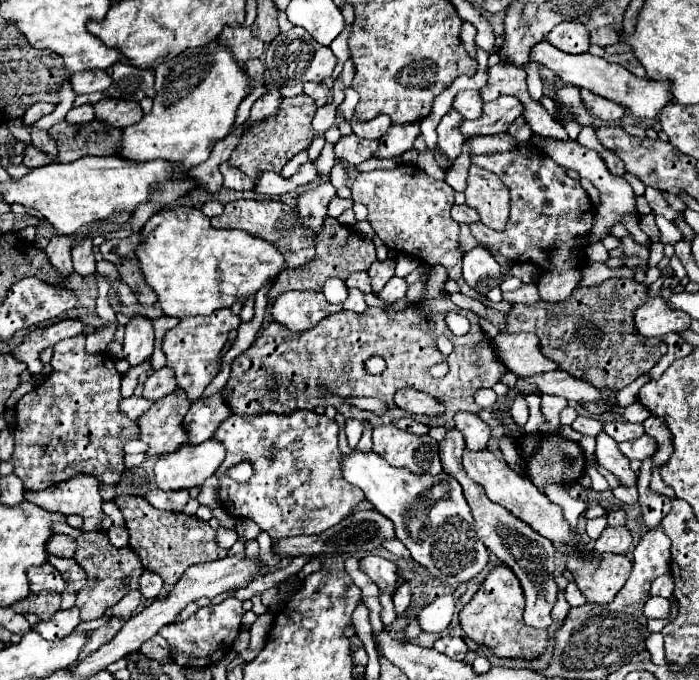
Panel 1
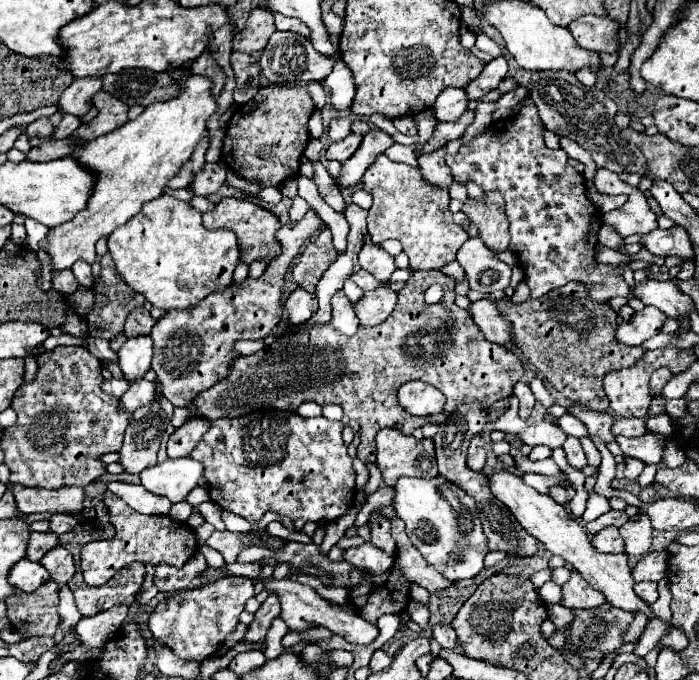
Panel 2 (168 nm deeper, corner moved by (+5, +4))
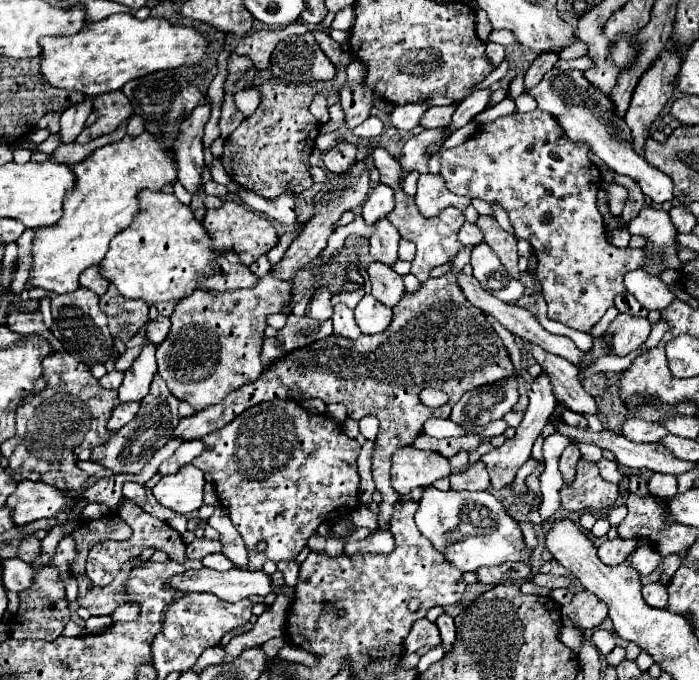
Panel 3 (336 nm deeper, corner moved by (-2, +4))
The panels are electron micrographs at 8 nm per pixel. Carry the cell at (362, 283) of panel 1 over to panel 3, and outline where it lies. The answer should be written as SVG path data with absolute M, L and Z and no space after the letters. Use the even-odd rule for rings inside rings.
M371 262L367 274L371 282L371 294L385 306L393 308L405 292L403 276L399 276L391 266L381 262Z

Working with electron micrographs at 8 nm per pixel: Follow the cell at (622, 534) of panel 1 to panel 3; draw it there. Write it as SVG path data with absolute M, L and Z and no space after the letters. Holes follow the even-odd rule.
M615 538L615 540L603 540L603 544L599 546L599 558L605 562L605 564L621 564L621 560L625 560L631 552L635 552L637 548L637 540L635 538L629 538L629 540L623 540L623 538Z

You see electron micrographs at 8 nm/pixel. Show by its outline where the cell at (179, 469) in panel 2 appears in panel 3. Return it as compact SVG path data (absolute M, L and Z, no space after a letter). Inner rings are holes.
M187 464L179 472L163 476L153 488L153 496L165 508L171 508L179 514L187 514L203 504L203 486L205 478L199 468Z

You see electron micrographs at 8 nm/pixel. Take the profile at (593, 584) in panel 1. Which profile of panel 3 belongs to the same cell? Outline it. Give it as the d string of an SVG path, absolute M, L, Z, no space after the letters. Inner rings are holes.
M577 592L569 606L563 608L563 616L569 616L579 624L581 630L591 630L607 618L607 604L591 592Z

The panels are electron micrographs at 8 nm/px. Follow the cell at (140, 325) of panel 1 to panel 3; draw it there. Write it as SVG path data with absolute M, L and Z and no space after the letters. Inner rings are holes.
M145 344L141 354L133 360L131 370L125 372L123 384L119 388L119 398L121 402L129 400L141 400L149 394L149 386L157 374L157 364L155 364L155 346Z

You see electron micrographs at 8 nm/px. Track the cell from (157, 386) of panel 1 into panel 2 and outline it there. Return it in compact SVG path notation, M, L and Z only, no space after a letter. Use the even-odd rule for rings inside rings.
M136 380L130 384L130 390L120 398L120 408L134 412L140 406L146 406L154 400L154 384L148 380Z

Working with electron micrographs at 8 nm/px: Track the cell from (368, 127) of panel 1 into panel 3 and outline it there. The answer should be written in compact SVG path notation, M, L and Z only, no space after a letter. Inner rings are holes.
M369 116L363 124L359 124L357 128L353 128L353 134L361 136L361 138L375 138L381 132L383 132L383 122L377 116Z

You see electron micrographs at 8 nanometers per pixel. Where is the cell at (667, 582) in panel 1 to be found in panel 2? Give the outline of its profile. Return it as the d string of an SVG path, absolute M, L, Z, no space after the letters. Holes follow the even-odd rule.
M638 582L634 586L634 592L646 602L646 604L654 604L658 600L658 588L656 582Z

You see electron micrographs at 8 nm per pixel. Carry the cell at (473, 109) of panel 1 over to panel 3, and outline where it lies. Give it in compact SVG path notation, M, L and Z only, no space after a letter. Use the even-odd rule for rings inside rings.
M449 104L449 106L433 106L427 108L427 112L421 118L421 126L423 128L445 128L449 126L449 120L453 116L453 108L457 104Z

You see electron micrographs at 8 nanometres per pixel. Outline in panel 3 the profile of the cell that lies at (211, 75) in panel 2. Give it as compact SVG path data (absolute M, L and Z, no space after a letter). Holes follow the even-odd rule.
M205 94L205 102L199 104L191 118L183 122L183 128L173 144L177 154L179 176L177 180L193 194L201 186L201 170L203 170L203 128L211 116L211 104Z

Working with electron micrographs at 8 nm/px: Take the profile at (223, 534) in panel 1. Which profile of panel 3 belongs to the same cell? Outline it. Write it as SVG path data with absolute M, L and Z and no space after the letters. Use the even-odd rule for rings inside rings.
M209 554L203 558L203 564L209 568L221 568L221 570L233 568L233 562L225 554Z

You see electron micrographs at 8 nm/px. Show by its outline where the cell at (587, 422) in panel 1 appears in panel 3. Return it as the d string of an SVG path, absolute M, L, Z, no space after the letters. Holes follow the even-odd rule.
M565 410L565 412L561 414L561 418L563 418L565 424L569 424L569 426L575 426L575 428L587 428L587 420L585 420L585 416L581 416L581 414L575 414L575 412Z

